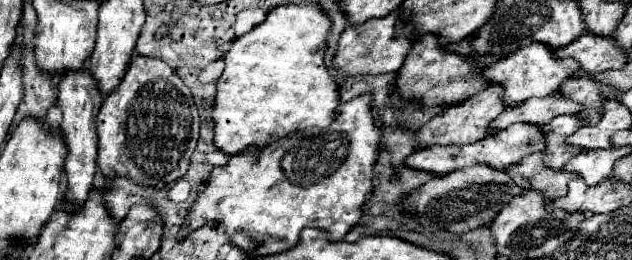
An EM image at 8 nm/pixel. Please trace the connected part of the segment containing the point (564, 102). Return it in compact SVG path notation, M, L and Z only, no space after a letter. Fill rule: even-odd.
M553 94L545 98L529 98L523 104L509 108L497 116L499 120L493 120L493 130L503 130L509 128L511 124L517 122L527 122L527 124L547 124L551 118L559 114L577 114L585 106L571 100L565 94Z

